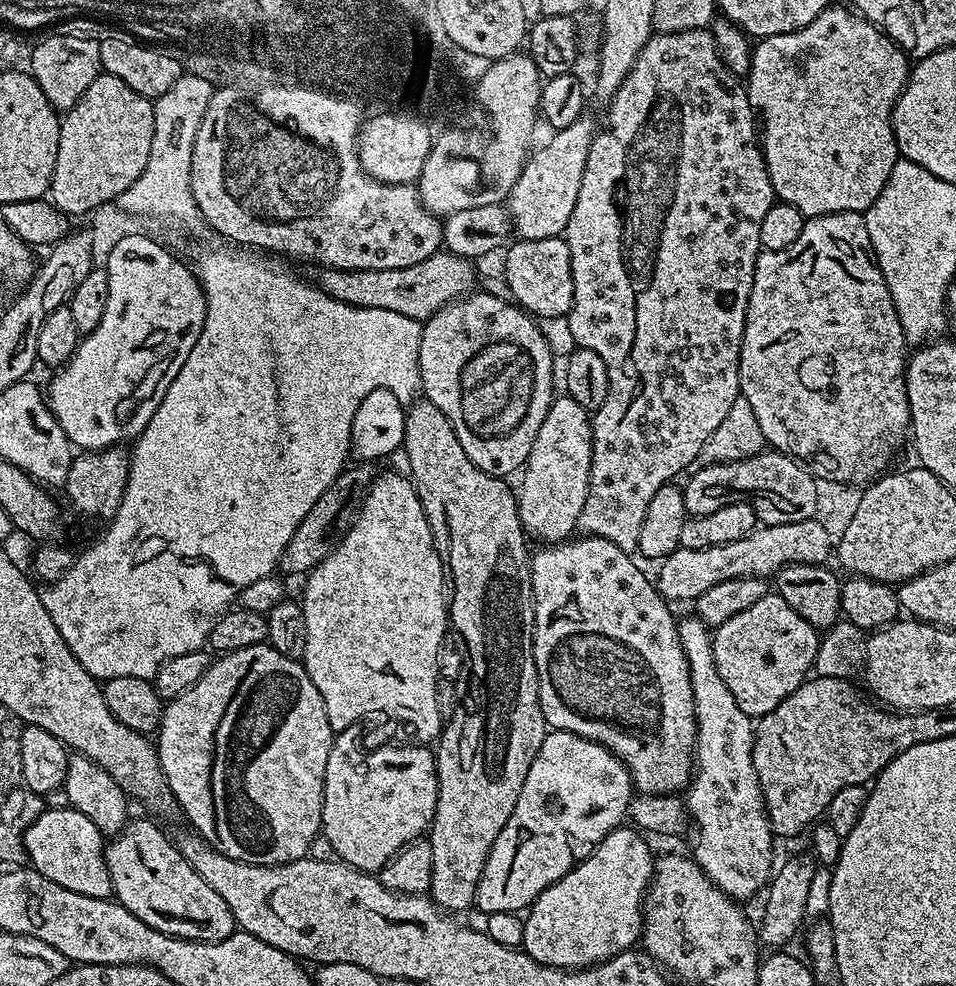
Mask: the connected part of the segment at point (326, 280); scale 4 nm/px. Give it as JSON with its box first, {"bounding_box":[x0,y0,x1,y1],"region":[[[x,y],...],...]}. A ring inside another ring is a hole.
{"bounding_box":[314,250,478,321],"region":[[[441,250],[414,266],[394,270],[342,270],[341,268],[317,267],[314,283],[330,298],[359,308],[394,310],[394,314],[406,314],[406,318],[426,321],[453,300],[459,300],[473,291],[478,280],[473,261],[465,256]]]}

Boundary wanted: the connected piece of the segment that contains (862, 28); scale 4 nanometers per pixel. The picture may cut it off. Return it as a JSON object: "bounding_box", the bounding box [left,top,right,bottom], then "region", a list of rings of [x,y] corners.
{"bounding_box":[746,6,910,218],"region":[[[829,6],[814,22],[802,26],[802,30],[794,30],[790,34],[774,34],[765,36],[760,45],[752,48],[752,61],[748,67],[746,87],[748,100],[762,121],[762,151],[764,165],[768,168],[772,188],[776,192],[776,200],[794,206],[805,218],[838,214],[839,212],[859,212],[863,214],[872,205],[874,198],[882,194],[882,186],[886,186],[886,178],[890,178],[890,170],[894,170],[900,151],[892,129],[892,111],[908,81],[910,57],[907,52],[893,42],[880,28],[876,28],[865,16],[857,16],[847,7]]]}

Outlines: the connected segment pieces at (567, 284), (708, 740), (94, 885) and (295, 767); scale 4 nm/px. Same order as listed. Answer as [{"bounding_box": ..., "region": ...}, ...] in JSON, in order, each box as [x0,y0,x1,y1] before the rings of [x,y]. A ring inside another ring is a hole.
[{"bounding_box":[502,237,574,318],"region":[[[564,237],[517,239],[507,245],[504,254],[502,275],[504,281],[510,286],[512,300],[536,318],[567,317],[574,302],[574,278],[570,270],[570,250],[566,246]]]},{"bounding_box":[678,618,774,902],"region":[[[698,618],[691,619],[681,619],[678,624],[696,707],[694,775],[686,789],[686,811],[694,828],[696,824],[690,855],[727,896],[745,902],[755,892],[763,893],[774,875],[774,833],[764,811],[752,757],[754,720],[742,714],[738,702],[734,702],[734,694],[726,690],[726,682],[718,675],[708,625]]]},{"bounding_box":[24,806,113,899],"region":[[[61,806],[61,808],[45,807],[37,820],[26,830],[24,835],[24,850],[31,867],[41,872],[50,882],[58,882],[66,890],[74,890],[74,894],[86,894],[90,898],[109,899],[113,895],[112,879],[108,863],[104,857],[106,837],[104,833],[90,822],[86,814],[78,814],[78,810]]]},{"bounding_box":[154,642,334,864],"region":[[[265,642],[217,655],[206,670],[206,674],[202,674],[202,678],[198,678],[194,686],[190,686],[185,692],[178,694],[178,698],[169,700],[163,705],[154,743],[160,769],[170,786],[179,811],[181,813],[184,811],[185,818],[196,827],[193,828],[195,835],[201,836],[208,843],[208,847],[247,864],[289,864],[295,860],[305,859],[310,850],[310,842],[314,842],[314,838],[321,835],[324,822],[322,818],[324,775],[333,739],[334,733],[328,721],[326,706],[322,702],[322,694],[318,694],[318,686],[310,682],[303,663],[299,659],[292,659],[286,654],[279,653]]]}]

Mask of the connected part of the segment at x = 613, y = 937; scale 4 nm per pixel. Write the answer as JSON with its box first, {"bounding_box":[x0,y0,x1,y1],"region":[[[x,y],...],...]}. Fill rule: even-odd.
{"bounding_box":[523,827,654,969],"region":[[[635,827],[615,828],[575,868],[542,890],[524,916],[523,951],[551,968],[571,969],[601,964],[619,952],[629,951],[635,945],[632,943],[641,939],[644,930],[644,894],[652,883],[654,855],[643,839],[647,840]]]}

